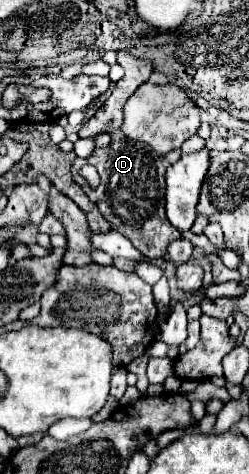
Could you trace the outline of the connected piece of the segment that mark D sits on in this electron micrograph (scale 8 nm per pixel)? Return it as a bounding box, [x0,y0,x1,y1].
[73,140,183,258]

